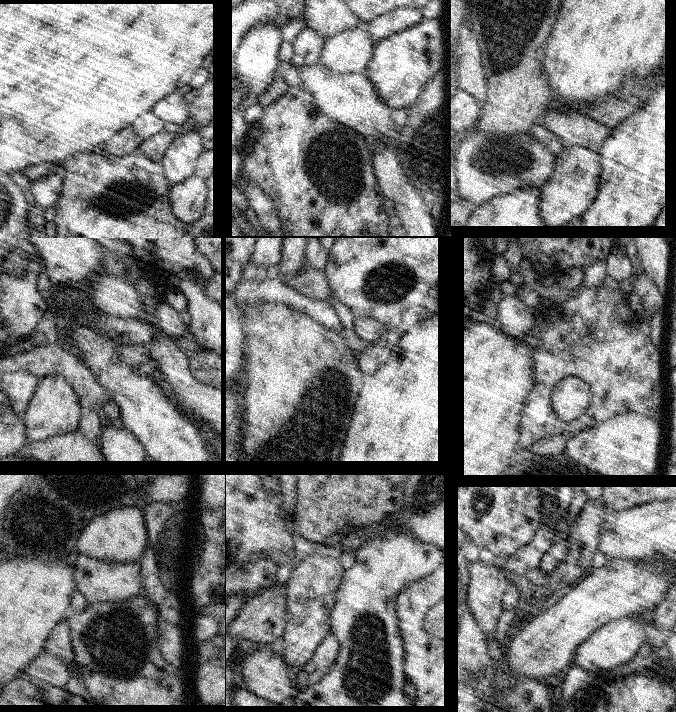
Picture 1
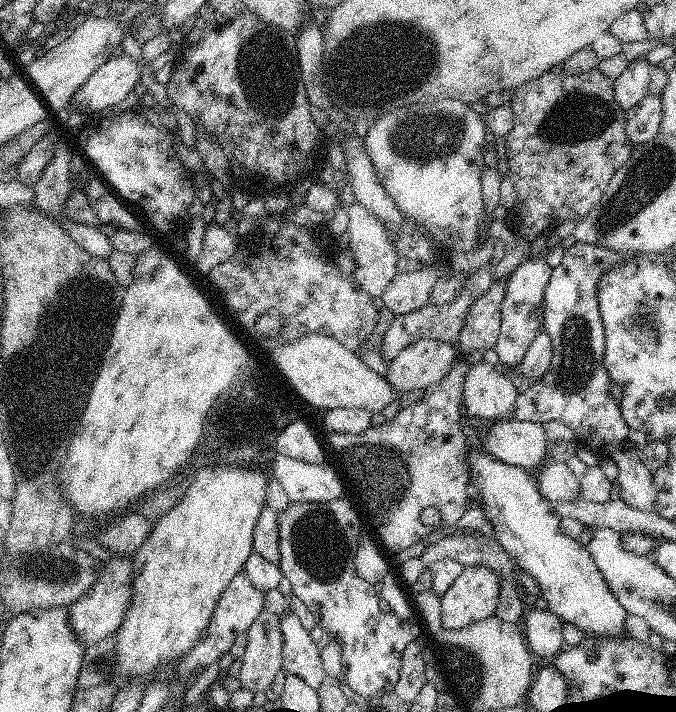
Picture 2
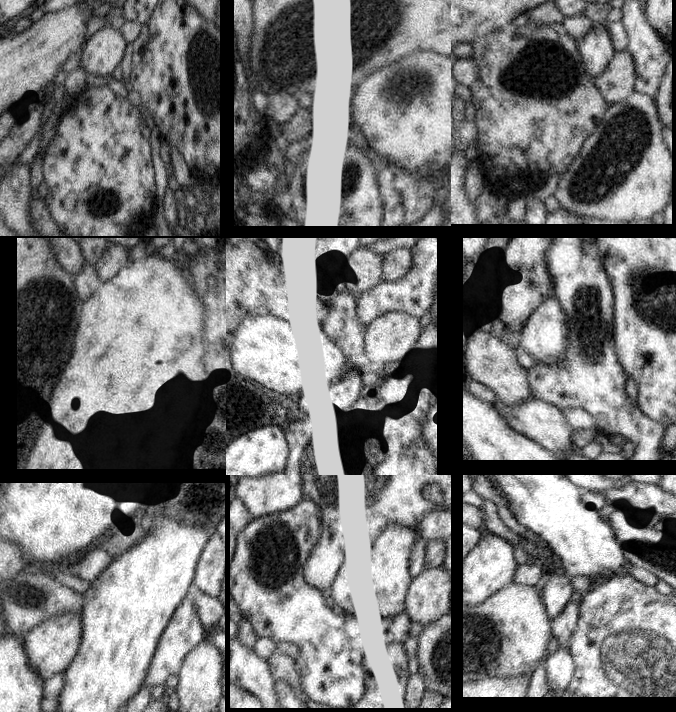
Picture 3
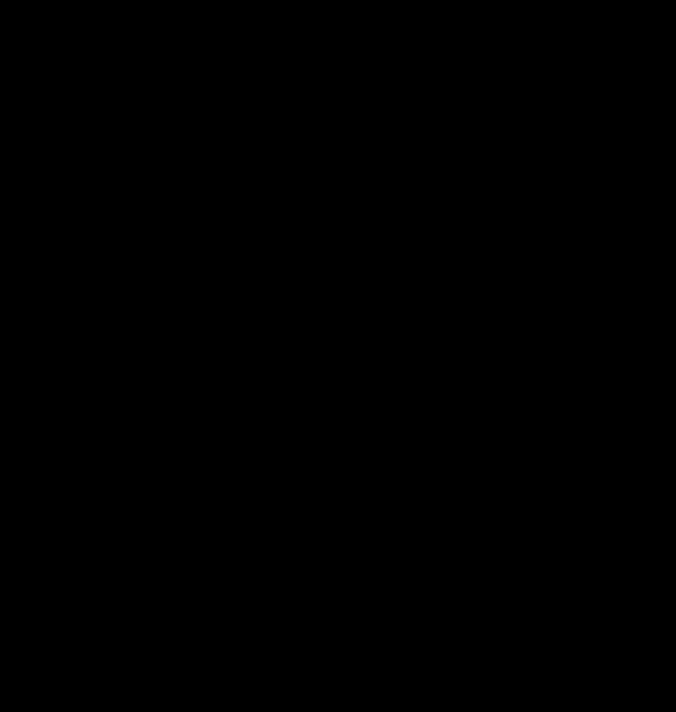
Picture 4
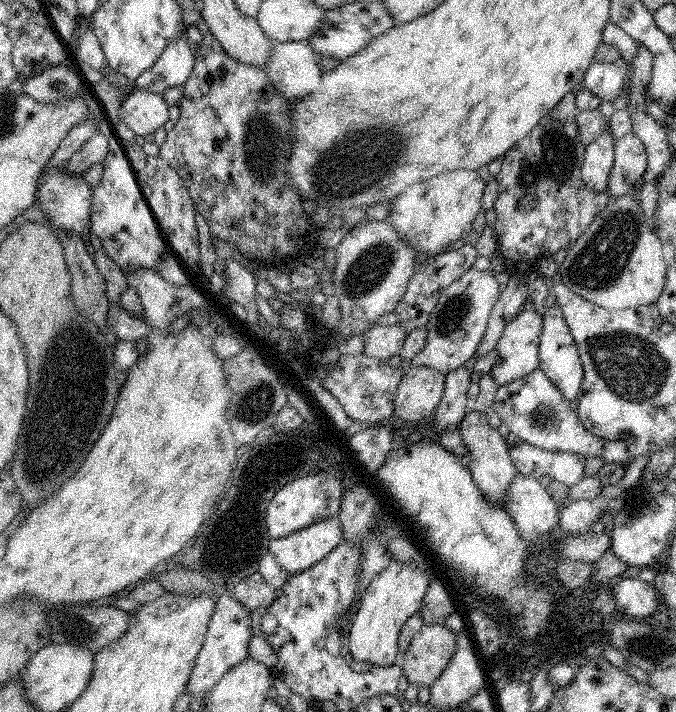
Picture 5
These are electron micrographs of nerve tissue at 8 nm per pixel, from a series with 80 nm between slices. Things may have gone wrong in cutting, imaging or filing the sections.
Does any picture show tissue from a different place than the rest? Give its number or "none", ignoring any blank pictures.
none

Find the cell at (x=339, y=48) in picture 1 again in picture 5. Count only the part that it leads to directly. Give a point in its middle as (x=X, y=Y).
(x=289, y=17)

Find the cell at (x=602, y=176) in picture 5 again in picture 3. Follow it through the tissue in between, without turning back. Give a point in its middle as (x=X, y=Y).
(x=598, y=48)

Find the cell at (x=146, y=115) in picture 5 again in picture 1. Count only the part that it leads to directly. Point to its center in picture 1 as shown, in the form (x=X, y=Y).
(x=616, y=643)

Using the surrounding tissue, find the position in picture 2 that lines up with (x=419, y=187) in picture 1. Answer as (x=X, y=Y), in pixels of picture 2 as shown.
(x=350, y=104)

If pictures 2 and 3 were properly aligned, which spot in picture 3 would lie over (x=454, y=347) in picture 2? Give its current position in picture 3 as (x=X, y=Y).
(x=420, y=323)

